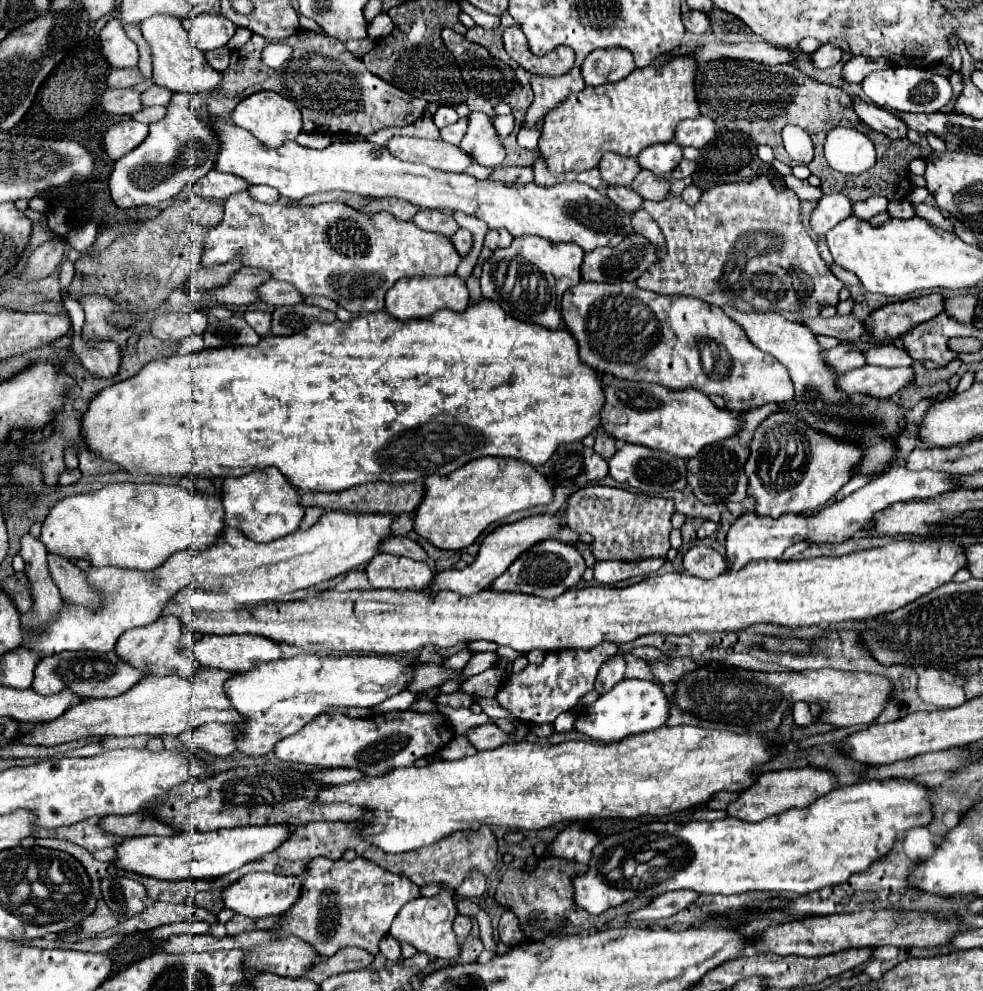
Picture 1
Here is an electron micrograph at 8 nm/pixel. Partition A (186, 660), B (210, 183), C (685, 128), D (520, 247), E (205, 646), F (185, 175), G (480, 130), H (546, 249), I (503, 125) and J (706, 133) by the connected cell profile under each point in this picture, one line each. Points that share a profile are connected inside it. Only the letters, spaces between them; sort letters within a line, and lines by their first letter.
A
B
C J
D H
E
F
G
I

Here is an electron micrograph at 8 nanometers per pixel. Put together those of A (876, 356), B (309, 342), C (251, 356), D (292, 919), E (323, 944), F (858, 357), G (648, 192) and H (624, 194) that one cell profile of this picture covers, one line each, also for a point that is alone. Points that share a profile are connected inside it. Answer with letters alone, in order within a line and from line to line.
A
B C
D E
F
G
H

